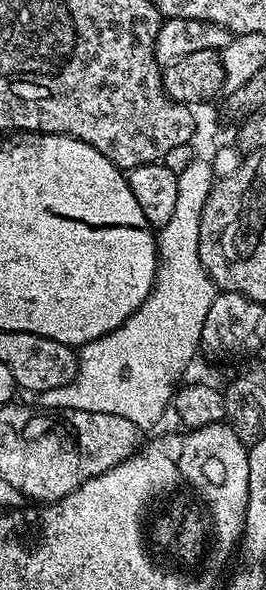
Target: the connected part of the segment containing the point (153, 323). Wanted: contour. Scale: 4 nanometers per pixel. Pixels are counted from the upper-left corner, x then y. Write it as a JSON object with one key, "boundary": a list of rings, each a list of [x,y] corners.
{"boundary":[[[206,157],[196,158],[188,162],[177,173],[178,200],[174,207],[174,216],[159,231],[156,239],[158,265],[156,280],[148,299],[132,313],[118,328],[114,328],[106,336],[88,342],[79,347],[80,367],[76,378],[68,386],[45,390],[39,395],[41,407],[61,406],[64,412],[73,410],[89,410],[90,412],[110,412],[114,416],[126,416],[136,426],[147,428],[152,426],[169,409],[174,391],[181,381],[180,373],[192,362],[196,349],[201,349],[202,324],[206,324],[206,312],[210,312],[210,304],[214,304],[218,288],[206,272],[198,250],[198,228],[202,224],[202,208],[206,208],[206,196],[210,196],[214,171],[212,163]]]}

